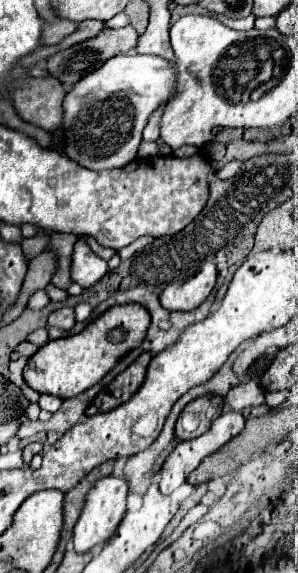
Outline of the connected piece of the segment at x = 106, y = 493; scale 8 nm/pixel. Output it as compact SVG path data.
M102 477L100 481L96 481L96 485L88 491L88 497L84 501L84 509L74 525L74 549L76 553L86 553L92 549L98 549L104 541L108 541L108 537L112 537L116 533L116 527L120 525L124 511L126 511L126 493L128 493L128 483L124 481L124 477Z

